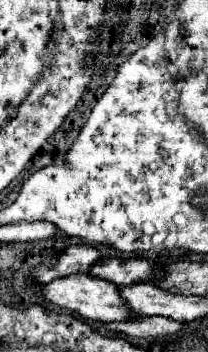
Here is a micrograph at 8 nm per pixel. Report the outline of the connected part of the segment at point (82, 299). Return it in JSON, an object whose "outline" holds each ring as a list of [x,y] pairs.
{"outline":[[[89,273],[71,275],[69,279],[55,279],[53,283],[43,287],[43,293],[45,293],[45,299],[51,301],[53,305],[65,307],[69,311],[77,311],[81,317],[91,321],[113,323],[113,321],[129,321],[135,317],[135,313],[129,309],[129,305],[121,297],[121,287],[117,283],[97,279],[95,275],[89,275]]]}

